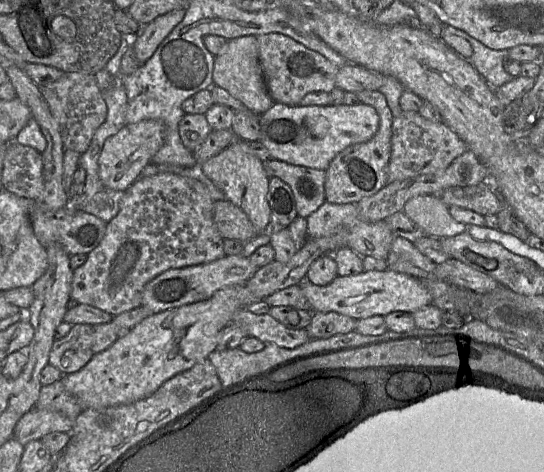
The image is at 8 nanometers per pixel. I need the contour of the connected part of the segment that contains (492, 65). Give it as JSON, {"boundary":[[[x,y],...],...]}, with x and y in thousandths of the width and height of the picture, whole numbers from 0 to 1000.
{"boundary":[[[814,53],[813,70],[840,74],[866,93],[869,114],[862,127],[864,133],[908,189],[923,182],[945,165],[926,146],[926,131],[932,125],[932,108],[897,102],[857,68],[827,53]]]}

